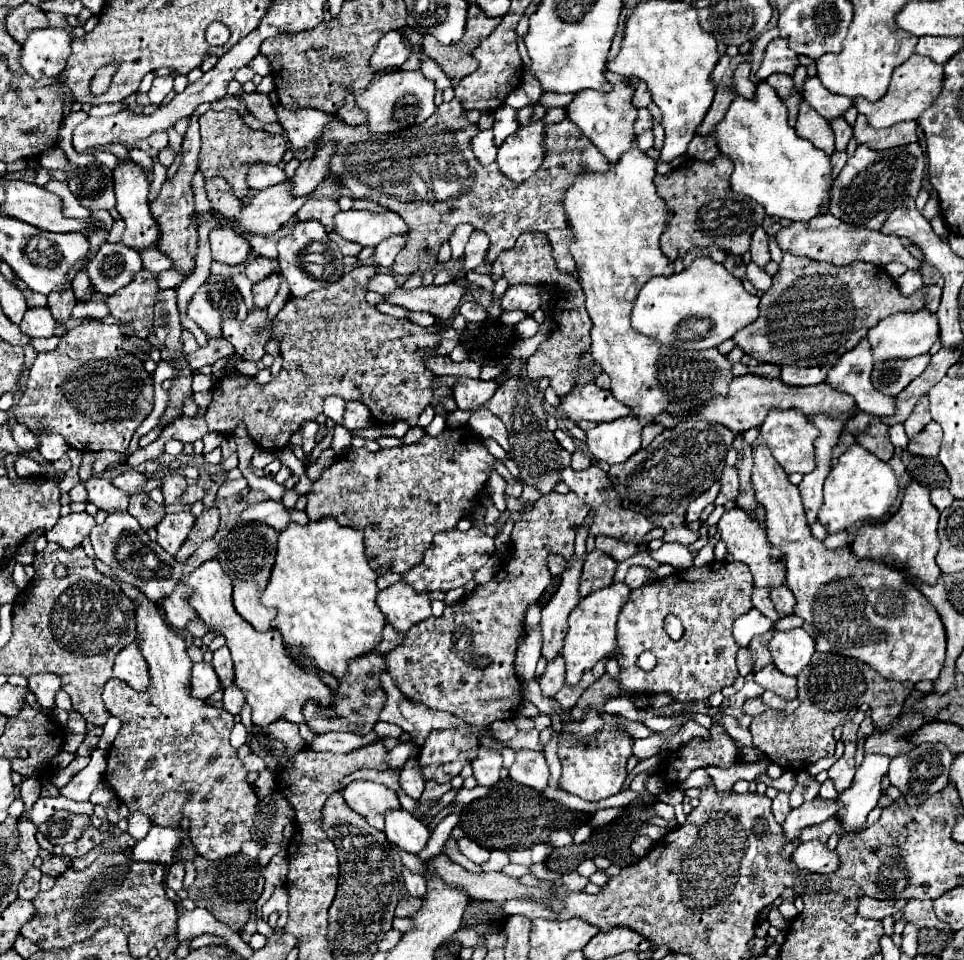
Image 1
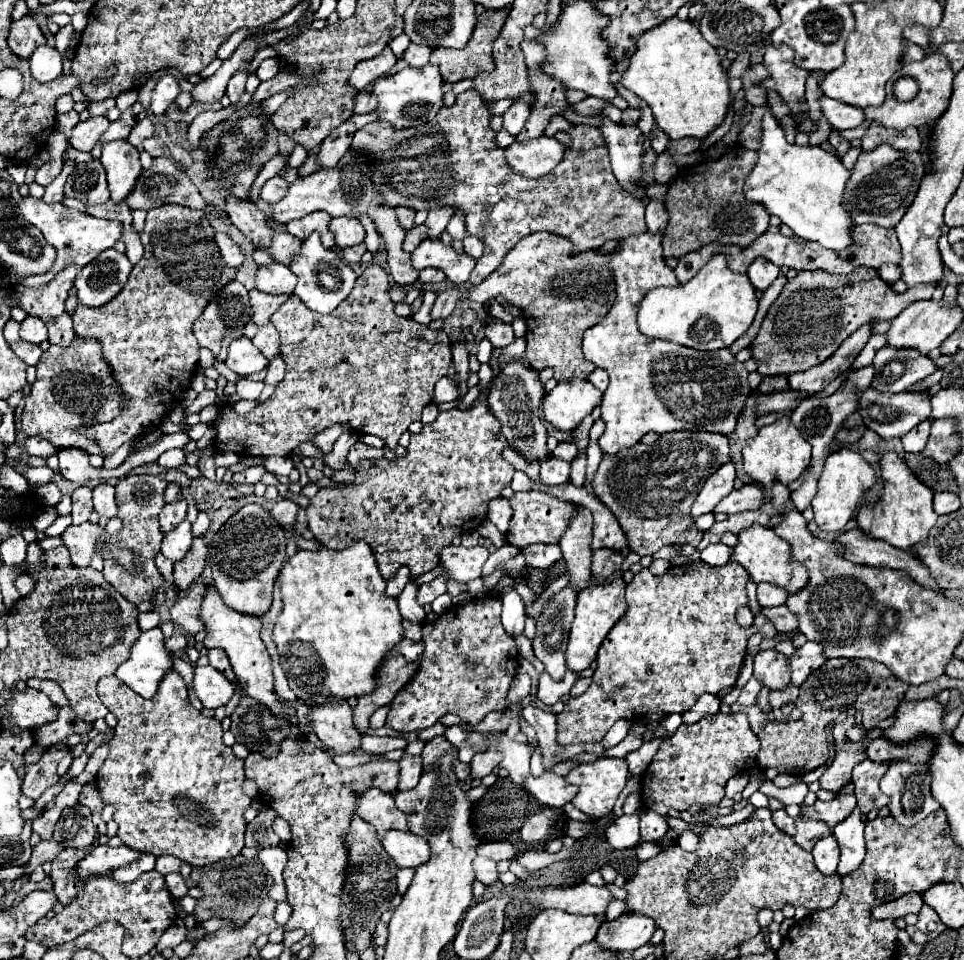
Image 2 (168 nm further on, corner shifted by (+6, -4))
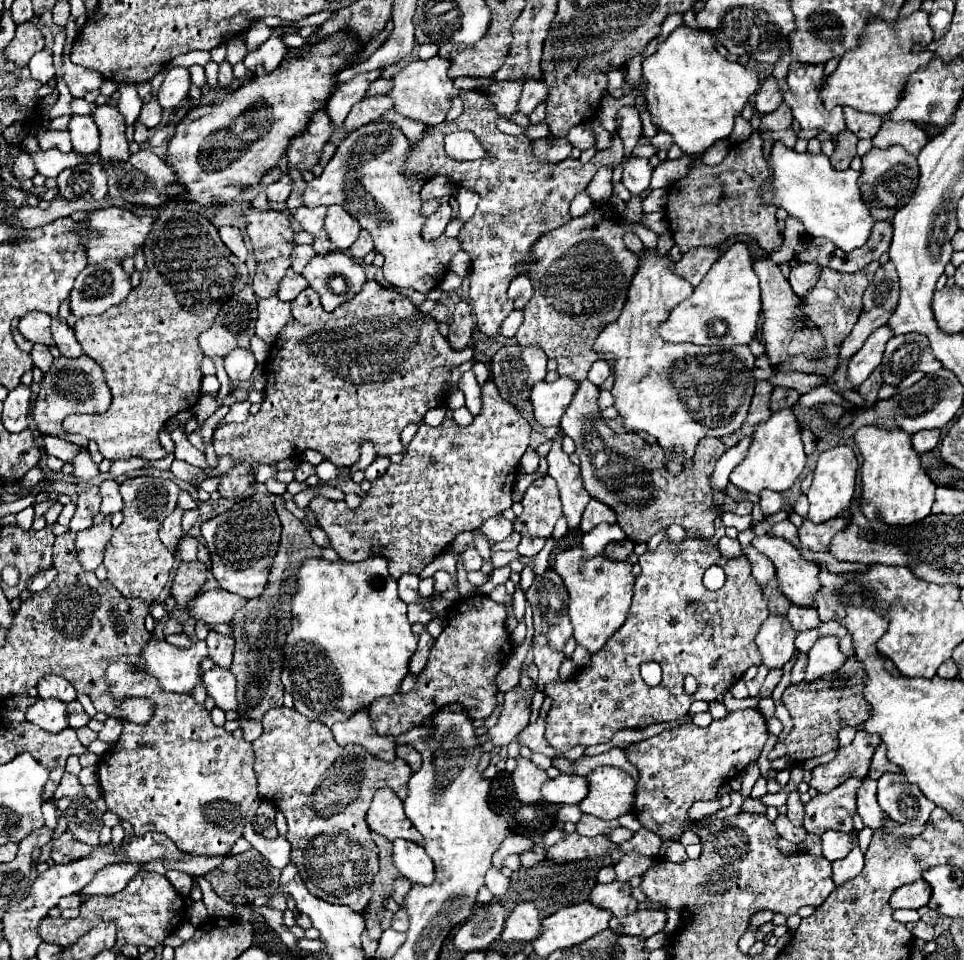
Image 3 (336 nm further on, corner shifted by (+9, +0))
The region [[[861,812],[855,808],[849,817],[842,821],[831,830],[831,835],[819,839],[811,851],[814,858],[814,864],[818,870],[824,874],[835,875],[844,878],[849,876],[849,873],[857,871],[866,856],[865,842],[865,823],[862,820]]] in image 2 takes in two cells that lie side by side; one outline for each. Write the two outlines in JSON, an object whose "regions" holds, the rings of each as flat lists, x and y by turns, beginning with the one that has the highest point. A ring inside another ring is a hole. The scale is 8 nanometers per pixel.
{"regions":[[[855,808,845,821,831,830,831,835,836,837,840,848,836,874,841,878,857,871,866,856,865,823,860,816,860,810]],[[828,835,824,839,819,839,811,851,814,864,818,870,824,874,835,875,840,857,838,840,834,835]]]}

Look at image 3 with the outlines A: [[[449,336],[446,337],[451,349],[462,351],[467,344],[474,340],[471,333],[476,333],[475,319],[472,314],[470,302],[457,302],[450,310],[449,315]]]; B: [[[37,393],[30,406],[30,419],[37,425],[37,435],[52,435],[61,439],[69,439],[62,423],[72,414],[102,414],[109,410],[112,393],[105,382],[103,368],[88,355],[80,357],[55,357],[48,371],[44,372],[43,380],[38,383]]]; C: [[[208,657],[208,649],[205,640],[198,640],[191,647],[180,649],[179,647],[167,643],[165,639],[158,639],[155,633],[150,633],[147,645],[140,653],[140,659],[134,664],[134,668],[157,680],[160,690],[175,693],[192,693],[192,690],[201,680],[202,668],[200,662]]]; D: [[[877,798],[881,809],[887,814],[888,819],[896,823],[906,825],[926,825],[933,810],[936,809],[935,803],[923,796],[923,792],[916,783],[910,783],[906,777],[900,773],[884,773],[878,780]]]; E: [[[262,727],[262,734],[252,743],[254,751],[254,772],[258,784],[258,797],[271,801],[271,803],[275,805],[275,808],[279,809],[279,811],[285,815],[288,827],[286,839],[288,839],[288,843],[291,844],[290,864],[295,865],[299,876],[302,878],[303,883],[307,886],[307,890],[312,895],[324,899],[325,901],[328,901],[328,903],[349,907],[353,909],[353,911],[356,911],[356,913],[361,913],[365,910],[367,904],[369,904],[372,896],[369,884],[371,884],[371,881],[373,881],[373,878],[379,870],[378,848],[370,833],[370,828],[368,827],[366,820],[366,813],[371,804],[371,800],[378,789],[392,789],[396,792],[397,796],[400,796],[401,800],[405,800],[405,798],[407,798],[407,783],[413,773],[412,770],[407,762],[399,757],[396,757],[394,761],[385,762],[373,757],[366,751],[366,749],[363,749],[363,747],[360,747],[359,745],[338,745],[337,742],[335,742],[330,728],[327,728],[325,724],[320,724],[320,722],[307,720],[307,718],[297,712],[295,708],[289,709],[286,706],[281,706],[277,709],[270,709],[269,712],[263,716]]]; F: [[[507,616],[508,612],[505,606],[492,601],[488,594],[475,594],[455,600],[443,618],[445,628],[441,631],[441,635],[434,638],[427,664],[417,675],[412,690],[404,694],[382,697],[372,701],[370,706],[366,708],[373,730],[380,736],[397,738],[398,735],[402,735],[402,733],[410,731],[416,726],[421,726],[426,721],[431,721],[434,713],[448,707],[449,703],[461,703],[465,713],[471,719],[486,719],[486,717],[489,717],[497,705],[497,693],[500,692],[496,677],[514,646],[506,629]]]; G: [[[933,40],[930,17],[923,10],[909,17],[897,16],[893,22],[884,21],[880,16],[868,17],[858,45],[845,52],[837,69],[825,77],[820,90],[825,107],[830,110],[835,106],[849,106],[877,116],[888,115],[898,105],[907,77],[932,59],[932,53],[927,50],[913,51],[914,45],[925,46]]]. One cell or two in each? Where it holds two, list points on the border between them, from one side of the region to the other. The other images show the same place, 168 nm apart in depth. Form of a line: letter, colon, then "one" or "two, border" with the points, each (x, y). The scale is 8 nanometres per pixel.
A: one
B: one
C: one
D: one
E: one
F: one
G: one

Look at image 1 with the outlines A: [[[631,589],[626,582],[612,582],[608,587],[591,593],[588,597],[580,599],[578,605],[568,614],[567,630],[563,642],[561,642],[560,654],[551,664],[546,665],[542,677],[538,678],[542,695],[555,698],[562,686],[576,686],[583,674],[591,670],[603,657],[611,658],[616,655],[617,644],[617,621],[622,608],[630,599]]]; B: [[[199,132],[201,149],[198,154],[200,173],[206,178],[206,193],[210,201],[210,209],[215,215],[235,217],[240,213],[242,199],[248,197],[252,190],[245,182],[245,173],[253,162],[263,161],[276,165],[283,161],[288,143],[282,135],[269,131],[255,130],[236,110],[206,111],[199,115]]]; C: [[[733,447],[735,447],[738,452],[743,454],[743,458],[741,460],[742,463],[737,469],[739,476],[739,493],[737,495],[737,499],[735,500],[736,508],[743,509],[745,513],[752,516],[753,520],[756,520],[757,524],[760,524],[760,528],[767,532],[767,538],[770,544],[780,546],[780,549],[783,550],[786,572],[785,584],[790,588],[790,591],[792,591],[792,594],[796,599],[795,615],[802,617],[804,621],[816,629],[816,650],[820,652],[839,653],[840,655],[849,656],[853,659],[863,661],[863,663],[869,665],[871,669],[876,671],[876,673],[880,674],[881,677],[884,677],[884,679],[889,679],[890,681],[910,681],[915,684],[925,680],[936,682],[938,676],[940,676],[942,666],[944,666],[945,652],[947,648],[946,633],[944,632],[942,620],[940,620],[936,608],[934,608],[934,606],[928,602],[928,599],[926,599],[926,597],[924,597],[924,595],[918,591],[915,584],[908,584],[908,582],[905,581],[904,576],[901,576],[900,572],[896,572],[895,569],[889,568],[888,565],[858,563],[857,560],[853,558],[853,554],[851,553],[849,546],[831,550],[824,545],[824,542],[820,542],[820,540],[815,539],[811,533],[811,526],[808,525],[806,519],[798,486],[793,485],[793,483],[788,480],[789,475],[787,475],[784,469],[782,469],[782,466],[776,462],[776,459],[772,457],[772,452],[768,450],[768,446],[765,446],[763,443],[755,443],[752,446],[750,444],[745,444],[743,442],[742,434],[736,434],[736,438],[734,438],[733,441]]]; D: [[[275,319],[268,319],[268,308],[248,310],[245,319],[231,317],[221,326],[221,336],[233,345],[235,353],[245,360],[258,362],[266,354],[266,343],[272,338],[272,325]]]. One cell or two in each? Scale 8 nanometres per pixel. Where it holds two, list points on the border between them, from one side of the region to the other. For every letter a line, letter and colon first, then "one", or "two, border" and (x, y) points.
A: two, border (560, 654), (564, 664), (565, 683)
B: two, border (206, 179), (211, 176), (221, 177), (230, 186), (231, 191), (241, 200)
C: two, border (751, 446), (750, 484), (753, 495), (761, 504), (764, 512), (765, 530)
D: one

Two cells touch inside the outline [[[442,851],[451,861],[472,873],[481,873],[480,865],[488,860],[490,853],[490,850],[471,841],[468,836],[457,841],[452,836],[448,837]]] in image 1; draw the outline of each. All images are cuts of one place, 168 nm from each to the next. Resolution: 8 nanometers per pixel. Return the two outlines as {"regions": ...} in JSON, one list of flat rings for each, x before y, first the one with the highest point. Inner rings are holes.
{"regions":[[[448,837,446,843,444,844,444,848,442,848,444,855,454,861,454,863,458,863,467,871,472,873,481,873,481,866,477,863,473,863,470,859,466,858,465,855,458,849,457,841,454,837]],[[468,836,457,840,457,847,463,855,473,863,481,865,489,858,490,850,478,845,478,843,474,841,471,841]]]}

